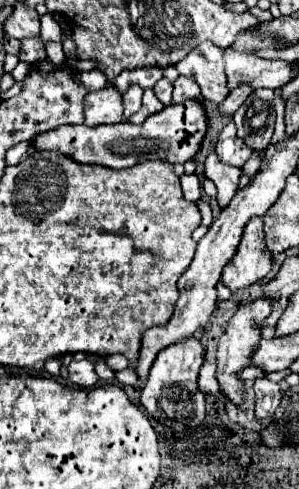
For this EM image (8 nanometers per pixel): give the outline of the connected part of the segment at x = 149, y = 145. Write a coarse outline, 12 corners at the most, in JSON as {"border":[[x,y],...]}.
{"border":[[197,99],[143,125],[59,125],[33,151],[111,169],[185,163],[207,131]]}

